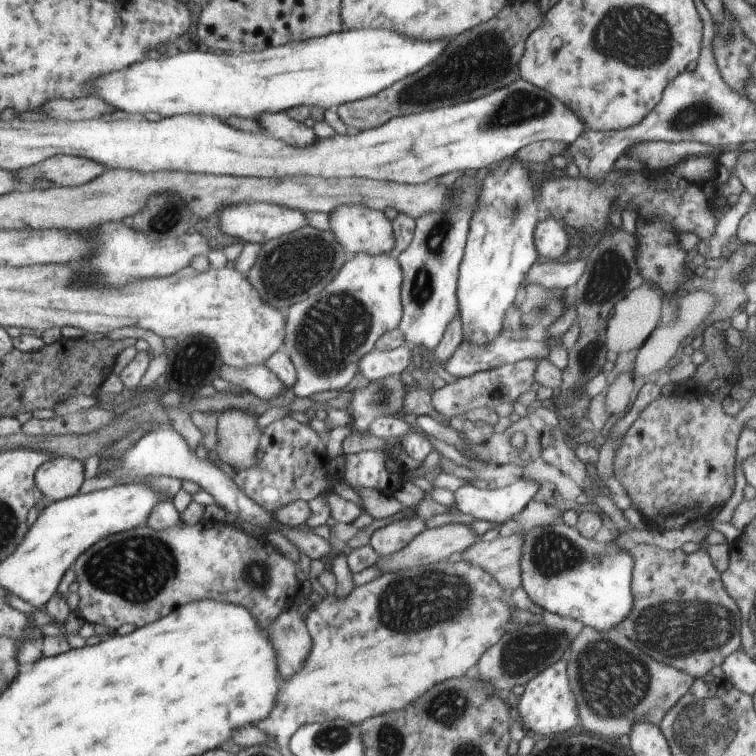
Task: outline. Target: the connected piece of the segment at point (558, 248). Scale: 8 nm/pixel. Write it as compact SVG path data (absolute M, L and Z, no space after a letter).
M541 217L534 230L534 244L537 246L539 256L552 261L564 258L569 247L569 238L561 225L560 221L553 218Z

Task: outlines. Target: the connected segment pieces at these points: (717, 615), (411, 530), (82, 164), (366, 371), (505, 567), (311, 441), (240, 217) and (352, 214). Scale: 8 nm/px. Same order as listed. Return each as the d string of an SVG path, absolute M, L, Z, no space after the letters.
M703 542L703 544L699 545L697 550L690 554L685 554L680 549L665 551L660 547L645 543L638 543L636 546L629 549L627 552L634 558L634 572L633 580L631 582L634 610L630 612L630 615L627 616L627 618L623 620L618 627L616 627L626 637L631 636L631 640L635 640L635 644L639 644L639 648L643 648L643 652L647 652L647 656L651 656L651 658L655 658L655 660L659 658L659 662L671 665L673 668L679 669L695 679L704 677L709 674L714 667L719 667L727 655L730 655L733 650L737 650L737 648L739 648L739 626L741 626L741 620L739 620L740 609L738 608L734 598L726 592L725 586L722 584L721 574L715 570L709 556L707 556L707 552L705 552L705 546L707 545L707 542Z
M416 516L393 521L374 530L369 546L378 556L389 556L405 548L425 528L424 521Z
M57 155L49 160L45 160L35 166L34 169L23 169L15 171L15 174L21 178L26 187L33 182L35 178L52 181L57 186L71 188L89 184L103 176L107 170L105 164L99 164L98 161L89 160L81 156Z
M405 344L393 350L377 350L375 348L363 356L359 363L358 373L367 382L381 380L387 376L398 376L412 358L410 347Z
M516 532L492 541L477 541L458 556L469 564L481 566L496 581L507 588L515 590L520 586L519 560L521 560L523 534Z
M287 415L284 418L274 420L267 424L260 431L258 443L259 446L257 448L263 451L261 458L253 466L249 466L245 470L235 471L233 480L242 489L243 494L251 498L263 510L273 514L279 508L283 508L283 506L295 500L309 502L311 499L320 495L324 489L328 488L326 476L329 476L329 471L325 445L320 442L319 434L313 431L312 427L300 424Z
M255 202L255 204L229 204L227 208L218 211L219 226L221 232L233 236L235 240L244 243L261 244L271 239L277 239L283 235L289 235L305 228L310 222L302 211L290 209L276 204L266 202Z
M363 205L335 208L328 214L330 233L347 254L389 254L393 236L389 220L381 211Z

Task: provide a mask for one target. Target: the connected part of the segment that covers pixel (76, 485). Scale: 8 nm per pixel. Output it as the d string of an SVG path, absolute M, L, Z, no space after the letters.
M70 457L46 462L36 475L39 495L55 501L77 496L85 482L85 464Z

